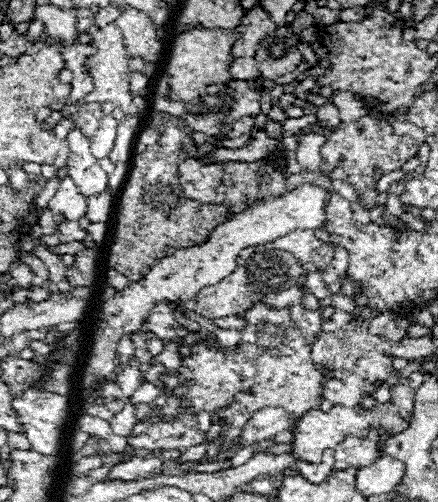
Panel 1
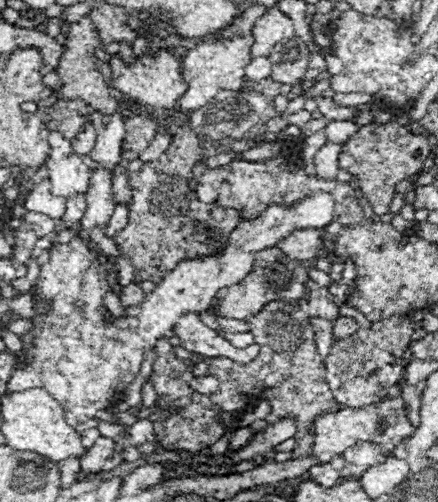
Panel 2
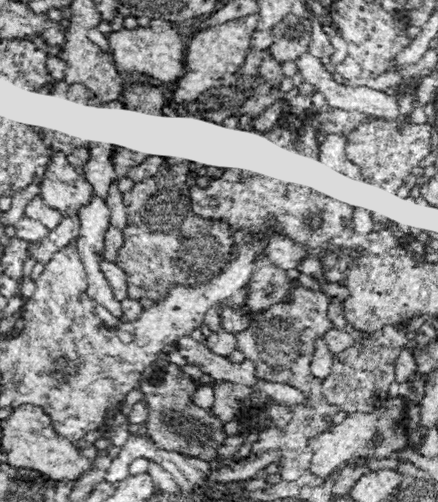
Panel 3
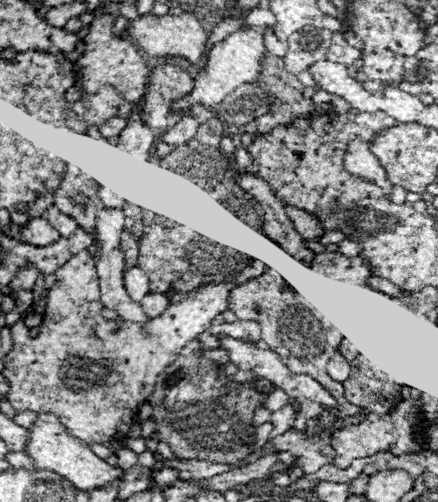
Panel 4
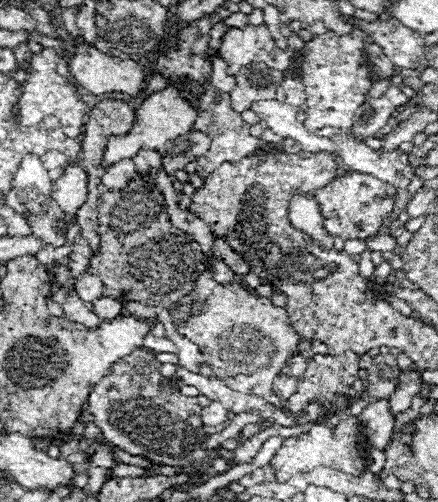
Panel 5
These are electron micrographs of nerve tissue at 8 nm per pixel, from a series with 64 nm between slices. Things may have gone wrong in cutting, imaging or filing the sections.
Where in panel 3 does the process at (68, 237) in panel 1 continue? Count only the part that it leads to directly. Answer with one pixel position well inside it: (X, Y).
(28, 230)

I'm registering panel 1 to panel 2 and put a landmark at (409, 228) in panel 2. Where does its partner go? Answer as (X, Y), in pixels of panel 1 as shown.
(397, 225)

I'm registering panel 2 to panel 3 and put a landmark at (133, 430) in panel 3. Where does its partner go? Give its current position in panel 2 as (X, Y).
(137, 419)

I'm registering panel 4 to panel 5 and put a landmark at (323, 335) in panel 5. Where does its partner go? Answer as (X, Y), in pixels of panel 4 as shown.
(398, 274)

